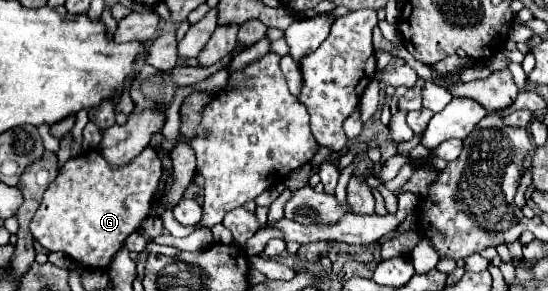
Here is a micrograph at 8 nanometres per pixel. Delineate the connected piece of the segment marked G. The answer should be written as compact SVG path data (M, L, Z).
M146 147L124 167L108 165L96 149L72 157L46 189L30 231L46 251L62 251L82 267L104 271L112 255L124 247L126 237L140 229L142 221L150 215L160 179L162 161L152 147Z

